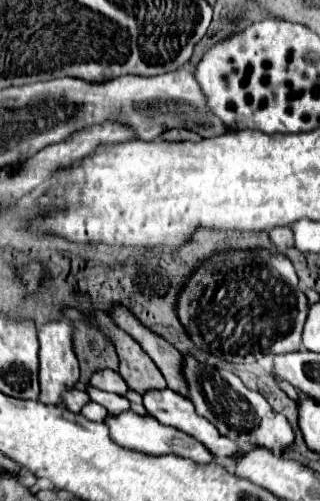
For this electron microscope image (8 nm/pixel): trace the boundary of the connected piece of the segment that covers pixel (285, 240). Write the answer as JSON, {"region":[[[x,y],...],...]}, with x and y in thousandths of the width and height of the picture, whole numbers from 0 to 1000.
{"region":[[[863,453],[856,461],[844,461],[844,477],[875,501],[888,501],[894,493],[919,493],[919,469],[906,453]]]}

